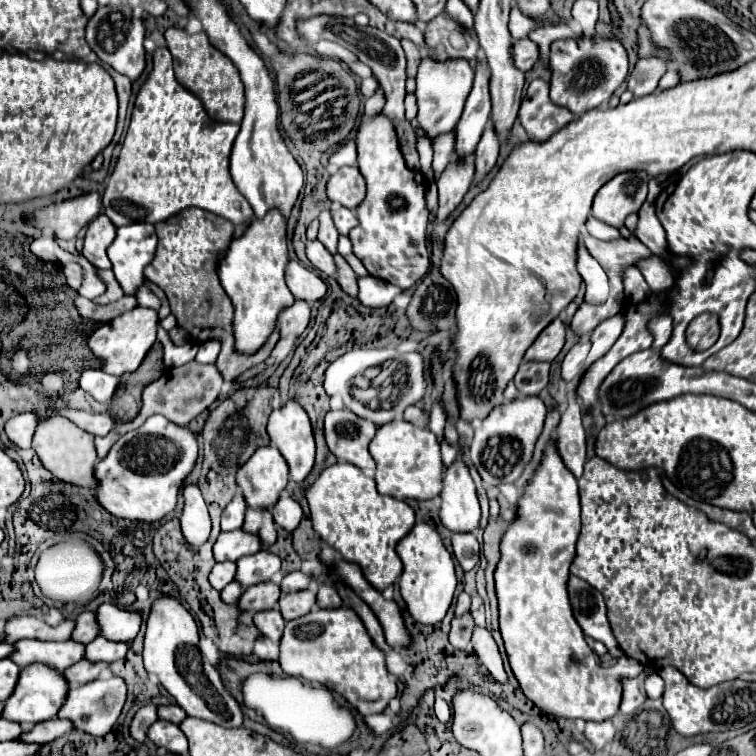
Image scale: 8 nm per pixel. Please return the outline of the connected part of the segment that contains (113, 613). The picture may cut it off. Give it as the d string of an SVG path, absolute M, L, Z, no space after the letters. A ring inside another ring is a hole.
M102 604L98 610L100 634L116 642L132 642L142 626L142 614L138 610L126 610L116 604Z

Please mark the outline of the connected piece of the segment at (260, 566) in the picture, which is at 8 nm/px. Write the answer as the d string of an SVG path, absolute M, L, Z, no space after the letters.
M260 550L254 556L246 556L240 558L236 562L236 576L234 580L242 586L242 590L260 584L260 582L268 582L274 578L276 572L280 572L280 558L268 550Z

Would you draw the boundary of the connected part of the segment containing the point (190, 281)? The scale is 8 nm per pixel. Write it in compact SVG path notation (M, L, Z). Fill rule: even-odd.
M186 208L180 214L156 224L158 248L154 260L144 268L146 280L160 286L170 302L170 310L178 320L178 326L188 332L192 342L204 344L208 340L218 340L222 344L220 360L216 368L226 382L236 380L248 368L264 362L280 340L280 330L274 328L266 346L258 354L238 354L234 350L234 308L218 280L218 256L230 246L236 226L230 220L220 218L212 212L200 208Z

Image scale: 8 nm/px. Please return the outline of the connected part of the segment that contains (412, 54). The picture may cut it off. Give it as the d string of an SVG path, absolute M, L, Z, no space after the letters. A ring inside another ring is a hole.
M402 40L402 48L404 48L406 58L408 58L408 68L406 68L406 72L408 72L408 76L416 76L418 62L422 60L422 54L420 54L418 46L414 46L412 42L406 42L406 40Z

